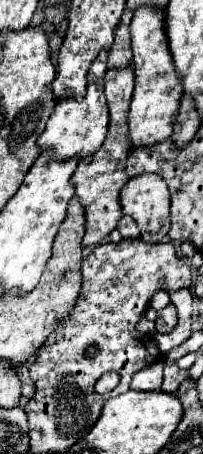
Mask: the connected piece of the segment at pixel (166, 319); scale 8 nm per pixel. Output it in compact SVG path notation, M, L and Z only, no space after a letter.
M172 303L166 309L158 311L158 319L156 319L156 331L158 333L170 333L176 323L178 323L178 319L176 319L176 307Z

